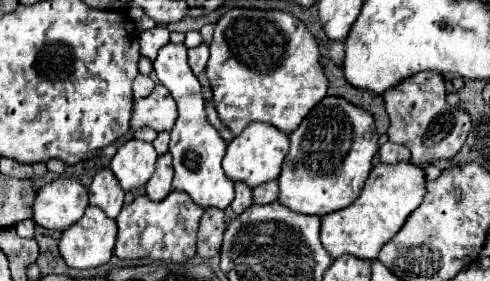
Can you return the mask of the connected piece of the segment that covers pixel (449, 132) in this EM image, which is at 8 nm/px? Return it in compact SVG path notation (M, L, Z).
M418 72L418 74L410 76L408 80L404 80L404 84L396 84L394 88L386 90L382 96L386 102L386 112L390 116L388 136L392 142L404 144L410 148L412 164L430 164L440 158L452 158L462 148L462 144L470 132L470 126L472 126L470 116L464 110L456 110L456 108L448 106L444 80L438 72Z

